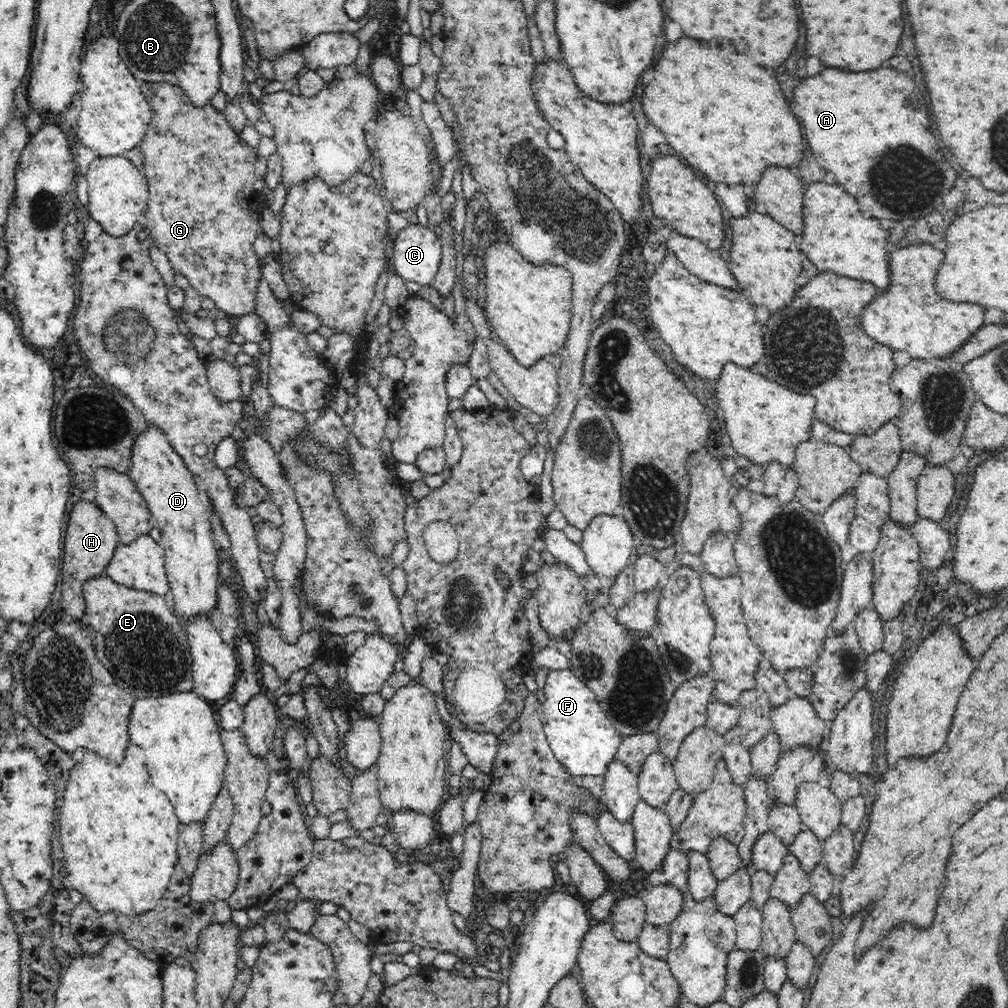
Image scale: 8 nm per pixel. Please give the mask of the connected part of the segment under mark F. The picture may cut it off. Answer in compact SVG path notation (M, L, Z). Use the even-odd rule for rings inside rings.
M571 669L552 670L547 675L544 685L544 696L546 700L542 704L543 729L554 756L563 764L566 770L573 776L603 776L608 764L615 759L619 744L623 737L614 728L612 721L600 708L598 699L593 690L586 686Z

